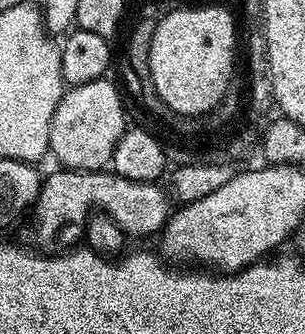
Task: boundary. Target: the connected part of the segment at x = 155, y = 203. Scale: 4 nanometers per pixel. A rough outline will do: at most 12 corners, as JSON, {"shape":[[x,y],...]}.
{"shape":[[57,170],[32,206],[35,243],[61,253],[93,211],[127,237],[157,236],[172,200],[157,182]]}

